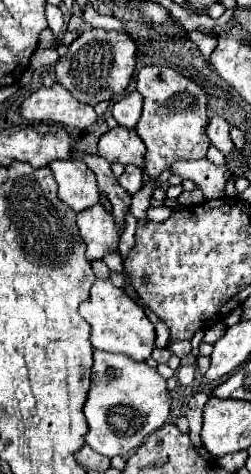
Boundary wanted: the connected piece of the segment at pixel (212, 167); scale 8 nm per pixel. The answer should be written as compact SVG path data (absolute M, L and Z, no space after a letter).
M206 158L204 160L174 162L170 168L172 175L196 182L196 186L204 190L206 200L214 200L214 198L224 196L226 182L234 176L234 172L228 166L216 166L216 164L208 162Z

